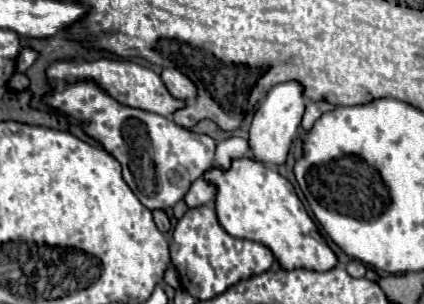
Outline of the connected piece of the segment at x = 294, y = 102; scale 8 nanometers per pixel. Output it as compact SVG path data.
M295 81L289 83L279 83L275 85L261 107L255 111L251 127L249 127L249 149L251 149L251 159L259 163L271 163L271 165L283 165L289 155L289 147L299 131L301 117L305 111L305 97L303 97L303 87Z

